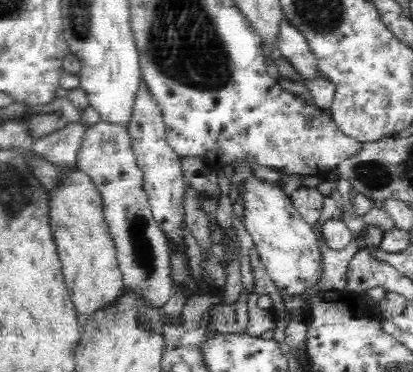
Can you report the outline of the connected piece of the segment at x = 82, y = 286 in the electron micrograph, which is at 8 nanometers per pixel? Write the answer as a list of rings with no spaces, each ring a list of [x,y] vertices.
[[[79,170],[64,172],[64,186],[50,190],[50,224],[60,252],[64,280],[78,314],[80,332],[86,330],[90,316],[116,304],[125,288],[117,252],[109,227],[105,224],[103,200],[92,177]]]

